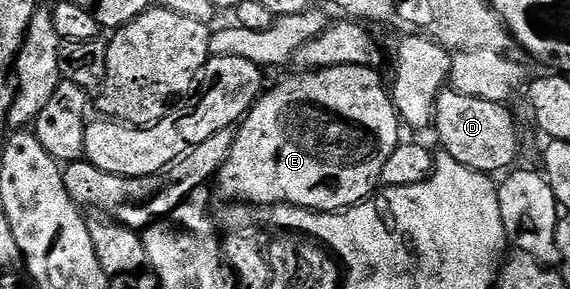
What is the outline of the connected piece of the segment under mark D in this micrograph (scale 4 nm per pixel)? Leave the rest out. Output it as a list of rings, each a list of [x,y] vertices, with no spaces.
[[[450,88],[440,89],[435,99],[433,131],[443,145],[442,153],[465,168],[488,176],[494,175],[494,170],[506,171],[514,167],[515,157],[519,154],[519,138],[515,135],[515,122],[505,109],[504,105],[497,102],[461,96]]]

